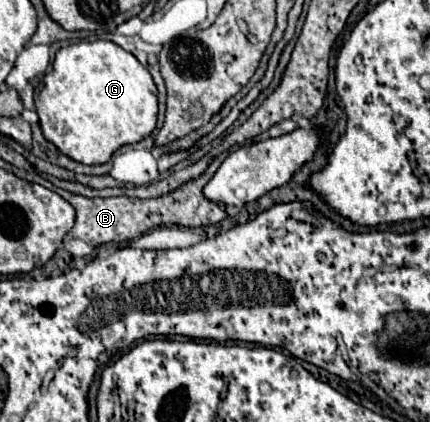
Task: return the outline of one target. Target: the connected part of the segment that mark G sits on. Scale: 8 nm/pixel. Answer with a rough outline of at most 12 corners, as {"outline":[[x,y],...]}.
{"outline":[[108,40],[58,50],[36,112],[96,166],[154,132],[150,72]]}

